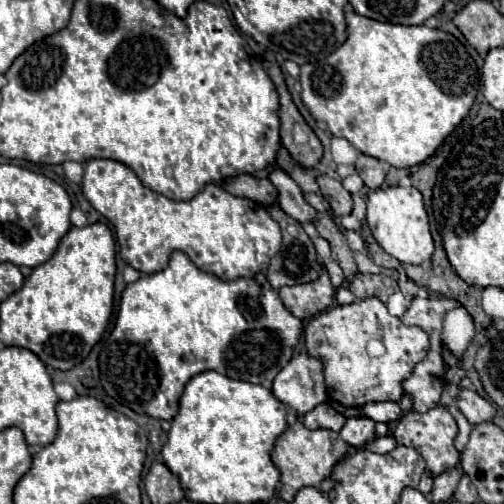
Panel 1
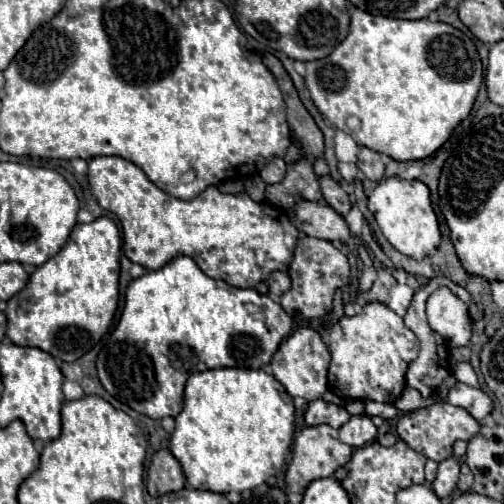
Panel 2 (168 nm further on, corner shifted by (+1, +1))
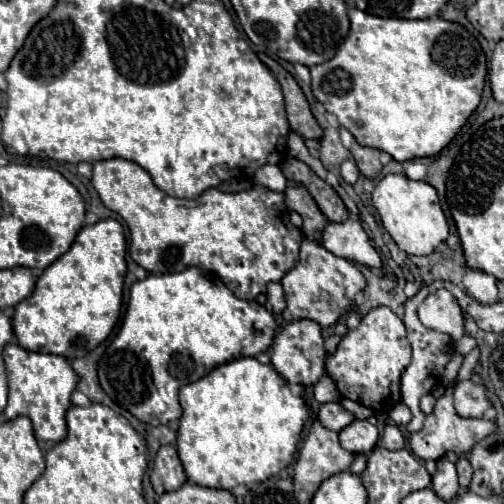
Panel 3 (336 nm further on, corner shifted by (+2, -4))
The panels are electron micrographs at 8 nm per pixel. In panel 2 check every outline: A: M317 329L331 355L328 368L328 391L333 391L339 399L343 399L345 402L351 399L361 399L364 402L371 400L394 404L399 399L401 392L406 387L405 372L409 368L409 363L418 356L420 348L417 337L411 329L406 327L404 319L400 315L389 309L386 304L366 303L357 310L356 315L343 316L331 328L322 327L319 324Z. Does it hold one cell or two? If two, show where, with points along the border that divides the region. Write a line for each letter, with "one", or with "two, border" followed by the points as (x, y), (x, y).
A: one

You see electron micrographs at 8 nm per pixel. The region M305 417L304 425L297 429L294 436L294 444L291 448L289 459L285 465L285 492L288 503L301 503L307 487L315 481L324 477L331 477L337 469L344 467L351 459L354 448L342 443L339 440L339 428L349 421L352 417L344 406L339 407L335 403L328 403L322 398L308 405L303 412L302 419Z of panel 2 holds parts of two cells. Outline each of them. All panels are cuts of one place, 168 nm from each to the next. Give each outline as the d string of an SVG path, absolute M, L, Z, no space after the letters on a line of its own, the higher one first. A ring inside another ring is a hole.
M319 398L313 402L308 402L302 419L304 417L305 422L303 423L306 426L327 424L339 430L343 424L349 421L352 415L345 410L344 406L339 407L339 405L335 405L335 403L328 403L322 398Z
M322 424L315 426L303 425L297 429L294 436L294 444L291 448L289 459L285 465L285 492L288 503L301 503L307 487L324 477L331 477L337 469L344 467L351 459L354 448L339 440L338 429Z

